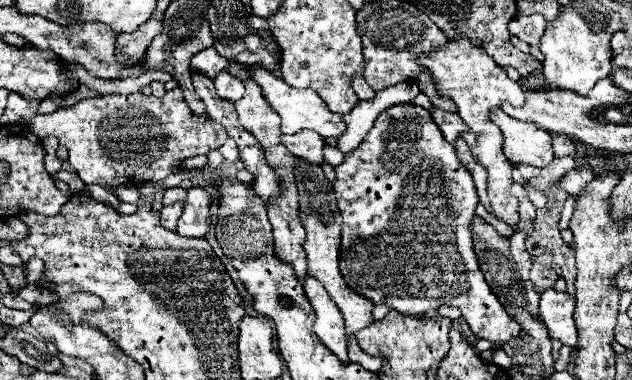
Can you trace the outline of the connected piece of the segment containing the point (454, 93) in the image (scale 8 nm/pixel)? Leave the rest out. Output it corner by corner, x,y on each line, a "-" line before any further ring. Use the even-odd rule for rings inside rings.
463,36
449,40
443,48
437,48
429,56
421,56
419,62
433,74
439,94
443,98
451,98
457,104
459,116
469,126
469,132
465,132
463,138
469,144
477,162
489,170
487,190
489,190
489,200
491,200
493,212
505,224
515,226
519,222
519,204
517,204
517,198
511,194
511,186
513,186
511,174
513,174
515,166
503,154
503,134
499,132
497,124
491,122
489,110
499,108
505,102
515,104
519,108
525,102
525,92
523,92
521,82
511,80
507,76
505,68
497,66
493,58
489,58
485,52
481,52
481,48
477,48
477,46
473,48
469,38
463,38

